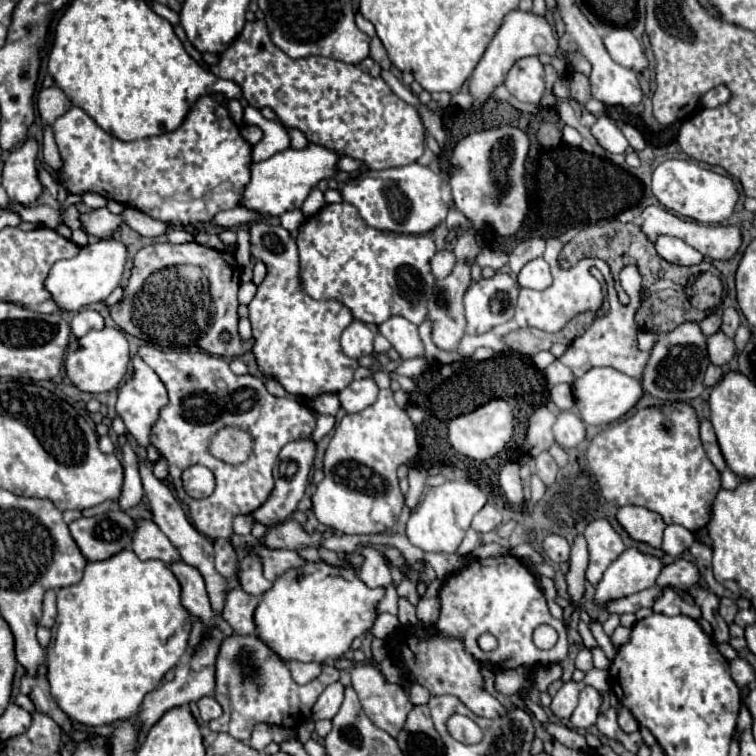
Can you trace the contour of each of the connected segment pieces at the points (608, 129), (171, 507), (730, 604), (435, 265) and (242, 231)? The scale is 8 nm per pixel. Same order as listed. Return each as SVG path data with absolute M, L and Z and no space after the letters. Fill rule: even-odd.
M592 125L590 131L596 141L610 153L624 153L628 149L628 141L616 125Z
M140 463L140 475L142 475L144 493L146 493L148 501L150 501L150 509L152 509L152 519L154 519L154 523L162 529L162 533L164 533L164 535L170 539L170 543L178 549L180 557L182 557L186 563L198 567L198 571L202 573L202 577L204 577L204 581L206 581L206 589L208 589L212 607L214 607L216 611L222 611L222 607L224 607L226 581L224 581L222 575L218 575L218 571L214 569L214 545L212 545L212 541L206 539L202 533L198 533L194 525L190 525L190 521L186 519L182 507L180 507L178 501L172 497L170 489L168 489L162 481L158 481L158 479L154 477L154 473L152 473L152 463Z
M724 597L724 599L720 599L720 615L724 617L724 621L730 625L732 621L734 621L734 617L736 617L736 613L738 613L738 607L736 607L736 601L734 599L728 599L728 597Z
M450 249L436 251L436 255L434 255L434 257L432 257L432 261L430 261L434 277L436 277L436 279L442 279L442 277L446 277L446 275L452 271L454 263L456 263L456 259L454 259L454 253L452 253Z
M246 227L238 229L238 248L234 254L235 259L241 267L246 267L250 263L250 233Z

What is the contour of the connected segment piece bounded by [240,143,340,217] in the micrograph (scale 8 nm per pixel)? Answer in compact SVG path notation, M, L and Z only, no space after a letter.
M310 143L306 149L296 151L296 149L286 149L276 155L272 155L266 161L252 163L250 169L250 183L244 187L240 207L246 207L254 213L270 215L270 217L280 217L286 211L300 209L304 199L308 197L310 189L320 181L320 179L330 179L336 173L336 161L340 155L334 151L328 151L320 145Z

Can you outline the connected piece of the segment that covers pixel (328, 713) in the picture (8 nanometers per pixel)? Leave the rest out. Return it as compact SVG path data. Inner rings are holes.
M340 681L328 685L312 709L312 719L314 721L332 719L338 713L338 707L342 705L342 695L344 695L344 685Z

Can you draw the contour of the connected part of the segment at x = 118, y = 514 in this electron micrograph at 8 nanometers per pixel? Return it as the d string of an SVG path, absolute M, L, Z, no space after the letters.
M110 509L106 515L80 517L70 523L70 533L86 561L102 561L128 549L132 543L134 519L124 511Z

